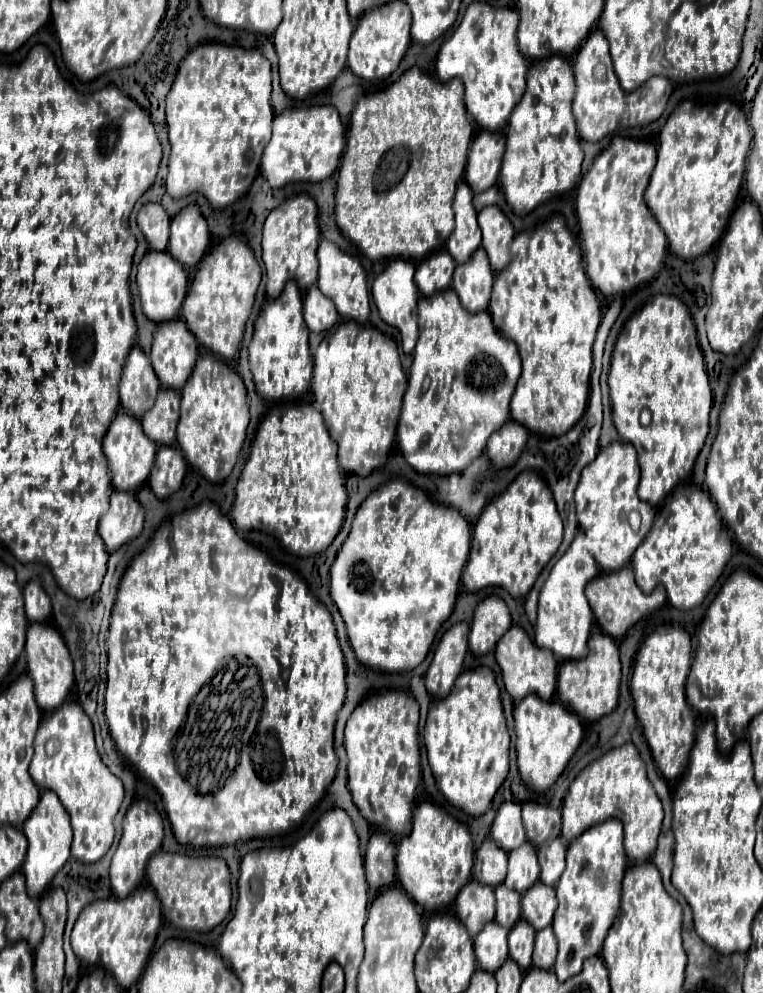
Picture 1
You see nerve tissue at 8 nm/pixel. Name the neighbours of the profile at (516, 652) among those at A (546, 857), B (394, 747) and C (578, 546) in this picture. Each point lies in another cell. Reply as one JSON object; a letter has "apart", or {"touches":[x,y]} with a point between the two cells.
{"A":"apart","B":"apart","C":{"touches":[547,649]}}

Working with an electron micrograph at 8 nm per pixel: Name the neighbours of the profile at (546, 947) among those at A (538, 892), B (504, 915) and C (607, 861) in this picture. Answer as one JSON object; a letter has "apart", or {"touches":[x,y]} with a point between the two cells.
{"A":{"touches":[543,928]},"B":"apart","C":{"touches":[557,946]}}

